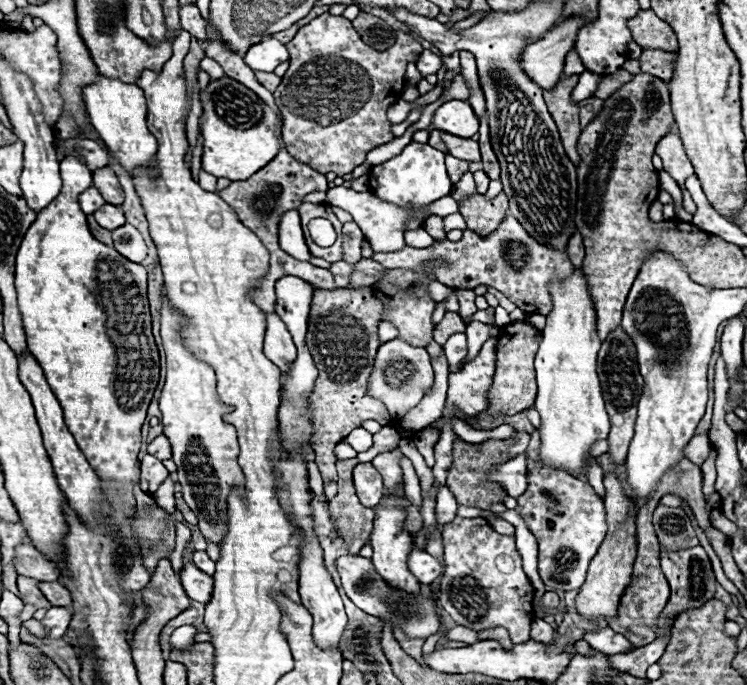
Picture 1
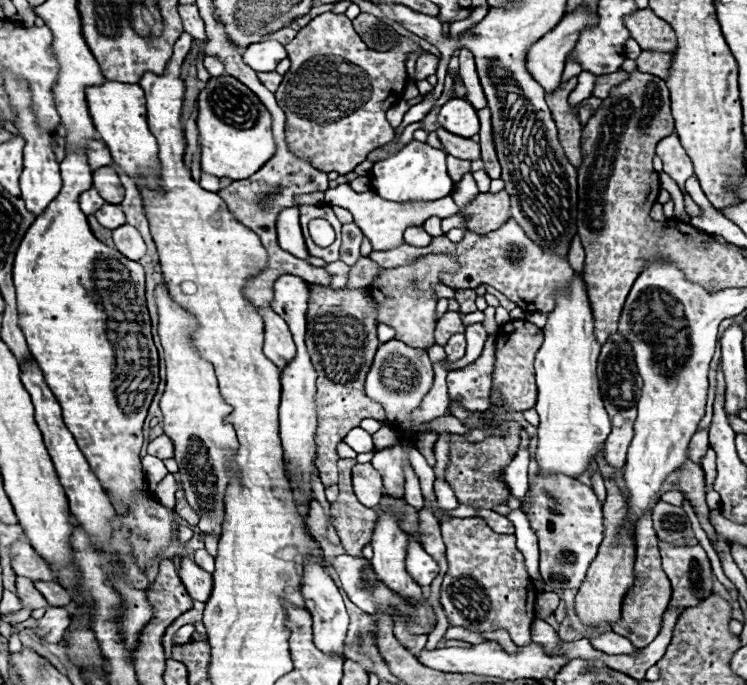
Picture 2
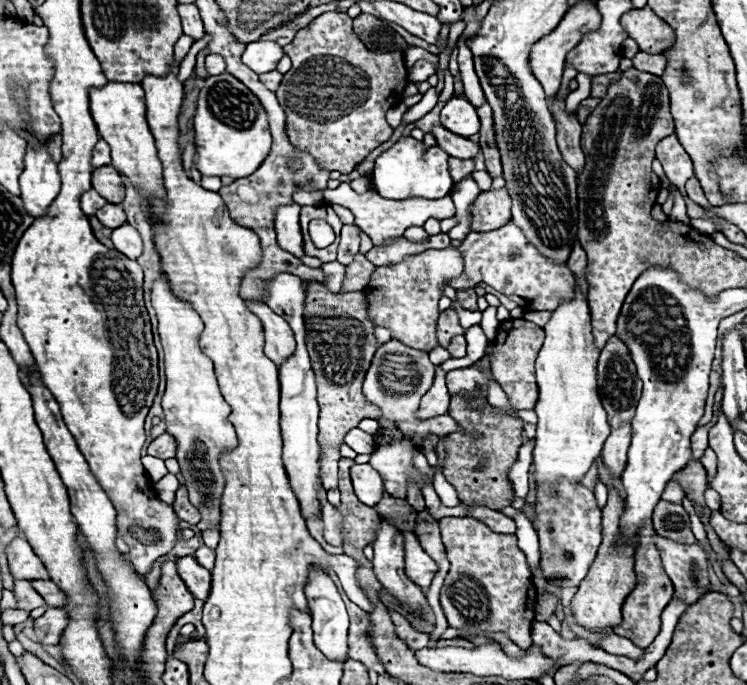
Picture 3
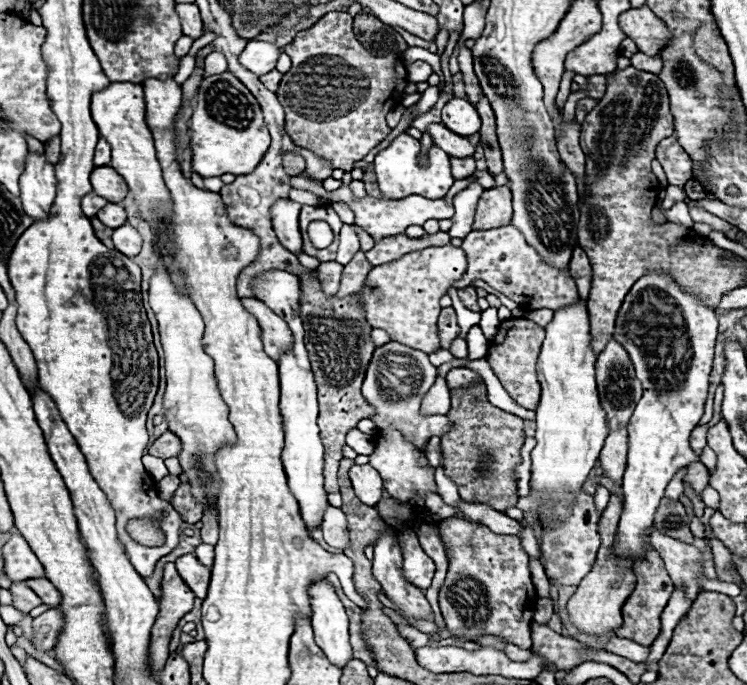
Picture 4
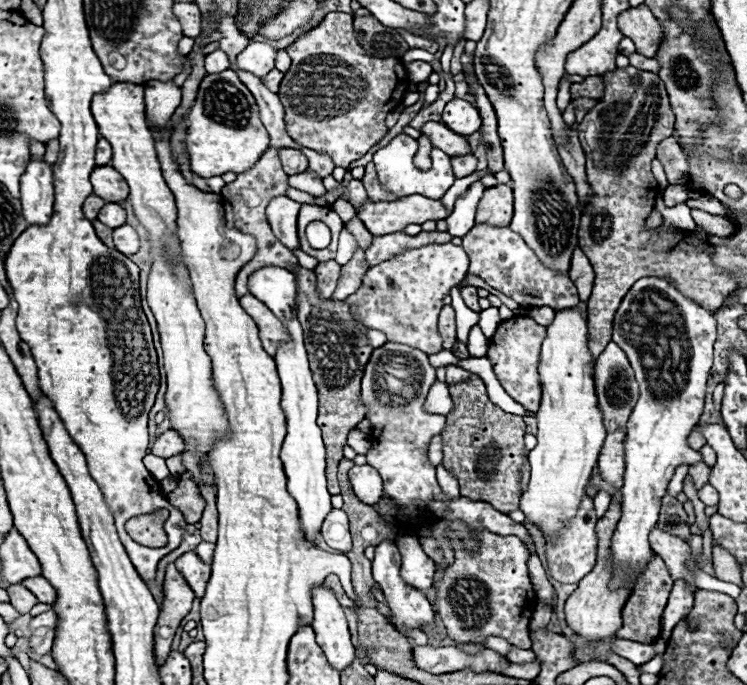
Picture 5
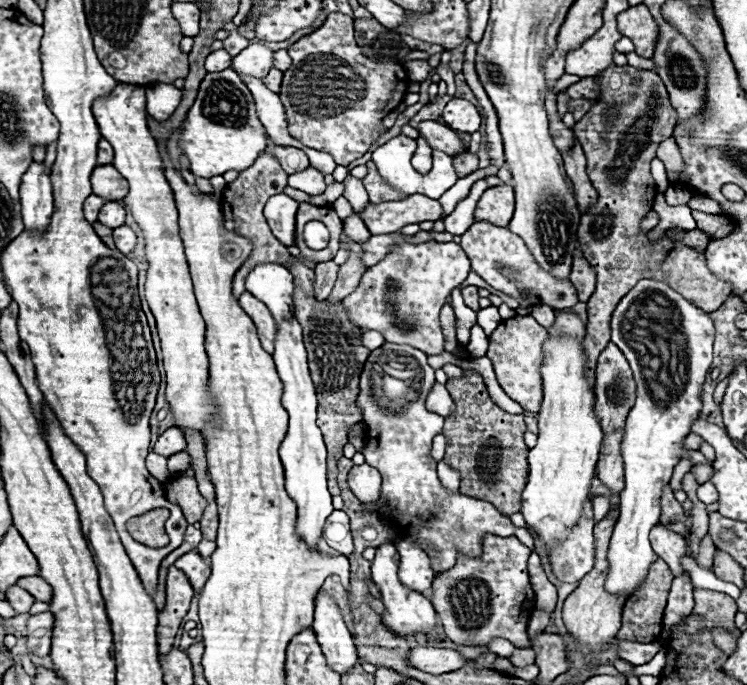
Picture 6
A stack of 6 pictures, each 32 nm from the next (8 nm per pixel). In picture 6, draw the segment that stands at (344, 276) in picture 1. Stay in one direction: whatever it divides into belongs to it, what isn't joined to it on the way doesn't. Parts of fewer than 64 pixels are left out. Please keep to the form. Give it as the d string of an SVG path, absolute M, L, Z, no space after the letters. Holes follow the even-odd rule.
M320 262L314 266L314 298L318 298L318 302L324 302L334 286L334 278L338 272L338 264L330 262Z

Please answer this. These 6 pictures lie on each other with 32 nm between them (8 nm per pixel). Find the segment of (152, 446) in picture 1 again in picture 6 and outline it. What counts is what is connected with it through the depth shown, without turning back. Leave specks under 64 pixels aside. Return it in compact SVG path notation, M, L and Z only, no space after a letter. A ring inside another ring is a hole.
M176 426L168 428L168 430L158 438L158 442L154 444L154 450L156 450L158 454L162 454L162 456L172 456L172 454L176 454L176 452L186 450L186 440L184 440L182 430L176 428Z

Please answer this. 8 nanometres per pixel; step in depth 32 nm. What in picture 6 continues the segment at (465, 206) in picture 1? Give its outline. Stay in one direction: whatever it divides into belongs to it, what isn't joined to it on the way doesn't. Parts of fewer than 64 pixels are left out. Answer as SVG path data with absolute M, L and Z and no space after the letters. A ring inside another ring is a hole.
M506 184L488 188L474 210L476 222L486 220L496 226L508 226L512 216L514 216L514 190L512 186Z

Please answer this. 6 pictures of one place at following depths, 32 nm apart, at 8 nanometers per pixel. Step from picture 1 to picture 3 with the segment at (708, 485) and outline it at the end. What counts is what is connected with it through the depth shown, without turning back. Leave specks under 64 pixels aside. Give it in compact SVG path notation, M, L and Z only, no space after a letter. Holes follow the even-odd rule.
M708 448L708 450L704 452L704 456L700 458L700 462L704 464L704 468L706 468L706 472L708 472L708 480L712 480L712 476L716 474L716 454Z

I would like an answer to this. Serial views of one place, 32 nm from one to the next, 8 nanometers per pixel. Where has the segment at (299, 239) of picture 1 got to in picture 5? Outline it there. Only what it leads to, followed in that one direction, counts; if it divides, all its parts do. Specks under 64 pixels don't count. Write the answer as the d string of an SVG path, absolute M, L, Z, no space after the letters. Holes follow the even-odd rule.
M288 196L272 198L266 216L272 226L272 232L286 248L298 248L298 232L296 232L296 216L298 216L298 202L290 200Z

